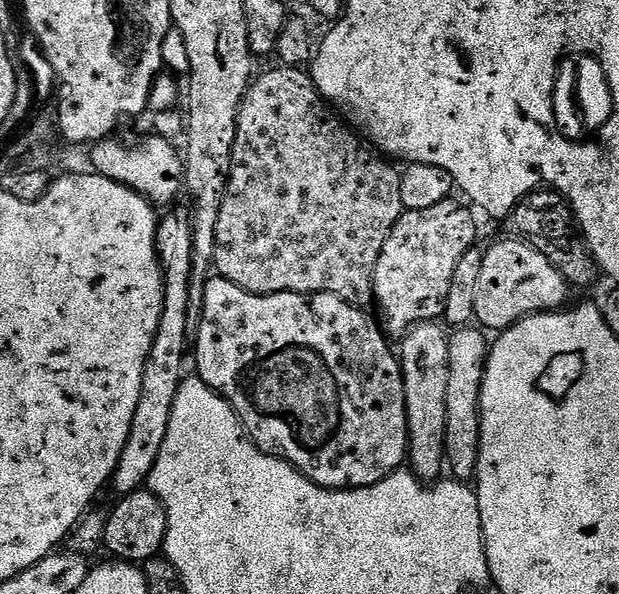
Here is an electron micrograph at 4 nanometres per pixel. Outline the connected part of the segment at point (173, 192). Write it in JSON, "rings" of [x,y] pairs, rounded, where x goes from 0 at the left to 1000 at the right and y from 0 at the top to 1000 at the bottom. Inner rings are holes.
{"rings":[[[239,227],[216,244],[200,244],[189,234],[149,239],[142,253],[149,290],[162,291],[165,298],[186,308],[199,308],[226,332],[236,332],[249,348],[273,345],[286,330],[294,330],[299,308],[299,274],[288,246],[278,237],[252,227]]]}

